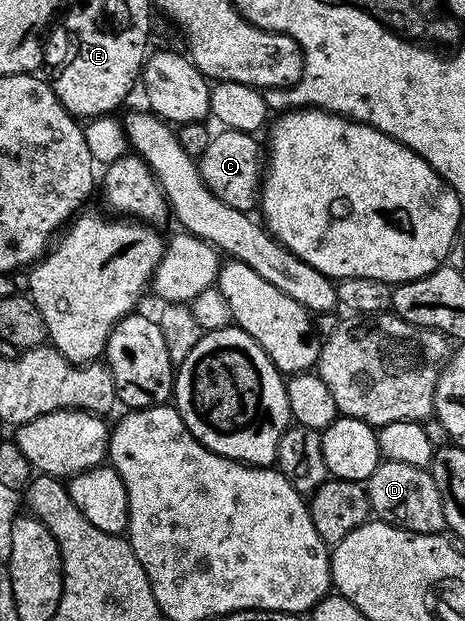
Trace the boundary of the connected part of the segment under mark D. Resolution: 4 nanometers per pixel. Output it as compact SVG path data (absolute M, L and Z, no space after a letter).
M382 460L364 483L371 513L385 524L416 534L433 536L447 531L444 502L440 498L440 490L436 486L433 474L427 469L408 466L408 462Z

